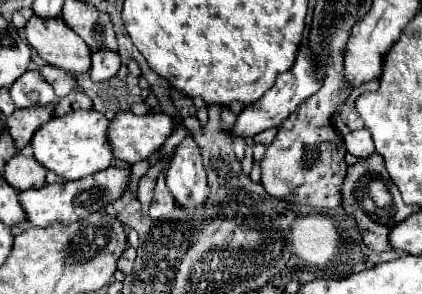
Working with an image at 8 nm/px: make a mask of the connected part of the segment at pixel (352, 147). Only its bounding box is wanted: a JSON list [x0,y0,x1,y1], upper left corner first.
[345,130,375,160]

